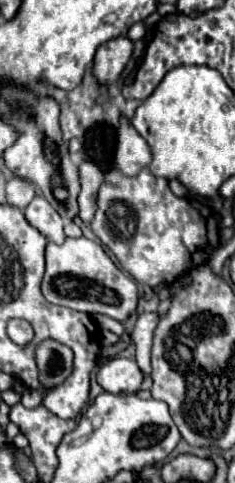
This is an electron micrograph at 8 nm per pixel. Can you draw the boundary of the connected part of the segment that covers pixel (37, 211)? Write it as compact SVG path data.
M35 196L33 202L25 208L25 218L47 240L51 240L55 244L61 244L65 240L65 234L63 234L63 218L49 206L49 202L45 202L45 198Z

